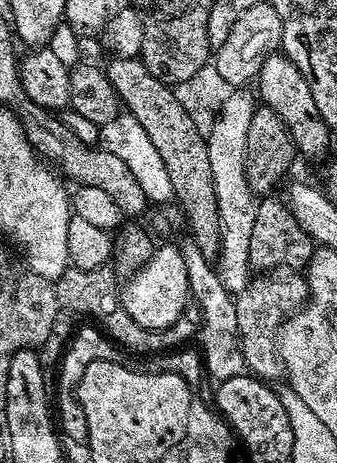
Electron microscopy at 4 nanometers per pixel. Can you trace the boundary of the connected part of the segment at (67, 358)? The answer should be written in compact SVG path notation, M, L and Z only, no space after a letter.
M86 324L87 326L78 327L69 347L66 348L62 356L61 366L58 369L57 386L59 386L59 410L57 409L57 418L59 428L63 436L67 436L77 441L87 442L87 416L83 411L83 406L78 402L76 390L79 382L82 381L83 373L93 361L115 362L117 365L126 365L135 373L175 373L184 378L185 381L195 384L198 383L199 376L204 375L202 355L196 350L176 349L172 352L164 353L131 353L120 345L114 343L101 329L96 325Z

